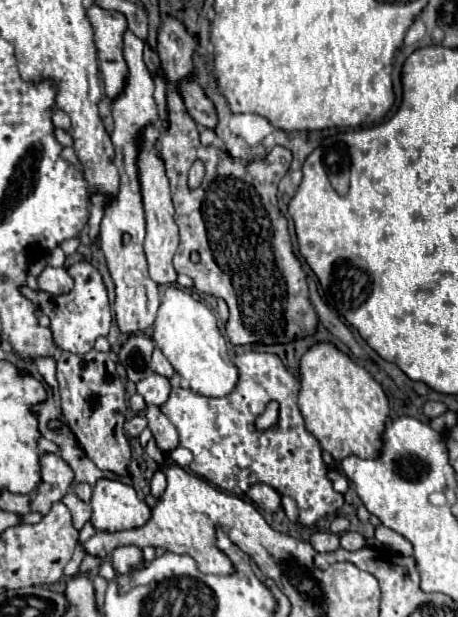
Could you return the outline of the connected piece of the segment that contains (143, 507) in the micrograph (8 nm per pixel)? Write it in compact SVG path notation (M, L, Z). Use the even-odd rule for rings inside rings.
M100 479L90 499L90 523L96 531L124 531L142 527L150 519L150 507L138 499L134 487Z

